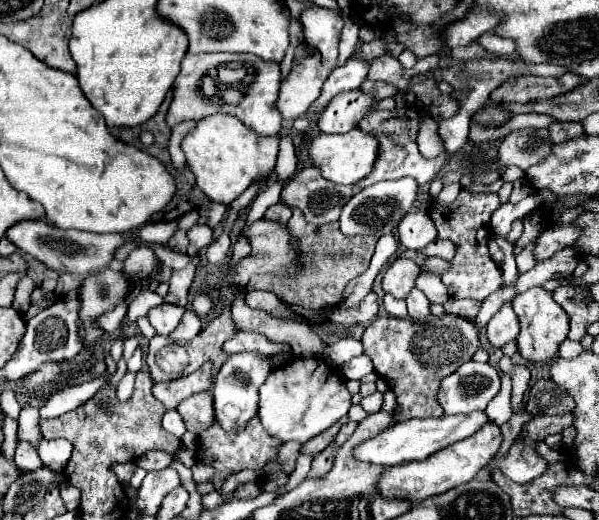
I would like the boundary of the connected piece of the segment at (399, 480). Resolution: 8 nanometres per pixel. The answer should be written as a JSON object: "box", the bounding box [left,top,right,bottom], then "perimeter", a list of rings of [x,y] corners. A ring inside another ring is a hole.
{"box":[377,423,503,503],"perimeter":[[[485,423],[471,437],[467,437],[459,443],[453,443],[449,447],[443,447],[435,455],[429,455],[429,459],[423,459],[417,463],[403,463],[397,467],[387,467],[377,481],[377,491],[385,499],[403,499],[409,503],[423,501],[437,493],[445,493],[465,481],[473,479],[477,475],[477,471],[483,469],[491,461],[491,457],[499,451],[501,441],[503,441],[501,429],[495,423]]]}

